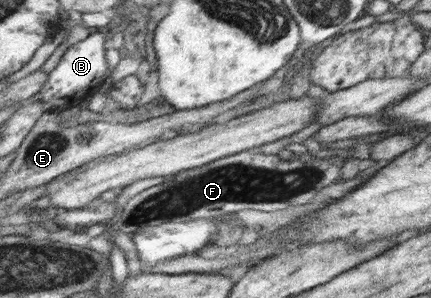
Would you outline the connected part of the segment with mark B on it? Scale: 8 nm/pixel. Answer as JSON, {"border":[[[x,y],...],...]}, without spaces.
{"border":[[[90,30],[88,36],[74,41],[64,54],[60,57],[57,65],[48,72],[48,81],[45,82],[42,88],[42,98],[45,103],[50,107],[70,107],[68,103],[78,103],[76,95],[78,91],[86,91],[96,87],[102,81],[102,75],[106,73],[106,59],[104,59],[104,38],[100,35],[100,31]]]}

